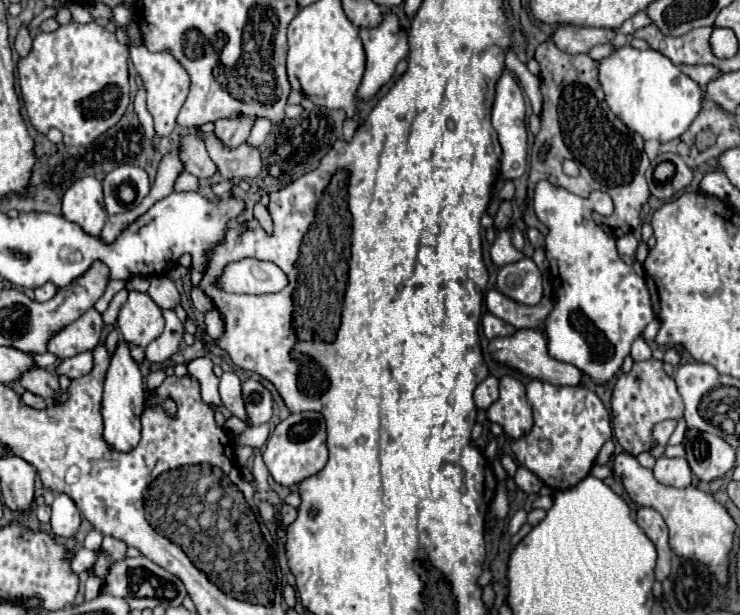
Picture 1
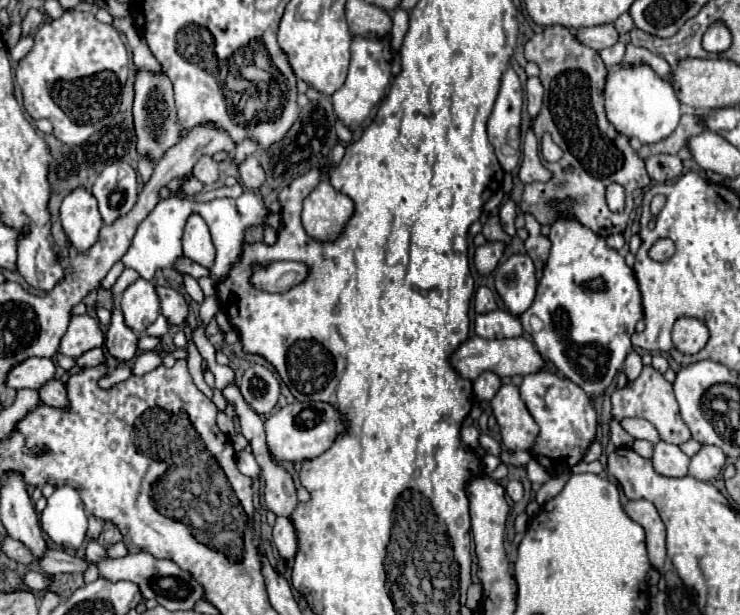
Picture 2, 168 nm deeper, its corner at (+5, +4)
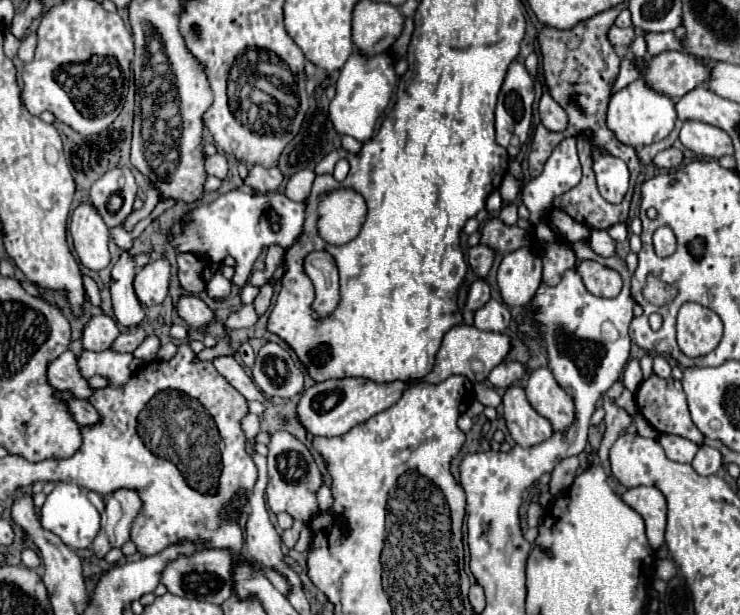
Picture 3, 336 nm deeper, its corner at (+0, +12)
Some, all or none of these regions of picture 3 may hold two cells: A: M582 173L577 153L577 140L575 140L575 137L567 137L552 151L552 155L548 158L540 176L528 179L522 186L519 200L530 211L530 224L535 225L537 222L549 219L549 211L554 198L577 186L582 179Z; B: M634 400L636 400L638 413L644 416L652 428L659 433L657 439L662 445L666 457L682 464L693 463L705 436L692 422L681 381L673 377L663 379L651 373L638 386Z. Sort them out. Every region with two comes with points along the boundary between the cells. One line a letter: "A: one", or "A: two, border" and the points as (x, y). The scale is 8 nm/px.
A: one
B: two, border (659, 434), (673, 433), (681, 435), (699, 445)

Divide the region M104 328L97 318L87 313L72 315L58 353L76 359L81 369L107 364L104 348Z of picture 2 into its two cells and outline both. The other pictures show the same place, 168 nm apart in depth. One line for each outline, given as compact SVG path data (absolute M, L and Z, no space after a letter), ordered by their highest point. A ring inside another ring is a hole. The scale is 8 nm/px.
M87 313L82 316L72 315L58 353L74 359L79 358L88 350L104 347L104 333L105 330L97 318L92 318Z
M98 347L93 348L85 352L85 355L79 356L76 358L76 366L79 366L81 369L91 368L94 366L101 366L101 364L107 364L105 356L105 348Z

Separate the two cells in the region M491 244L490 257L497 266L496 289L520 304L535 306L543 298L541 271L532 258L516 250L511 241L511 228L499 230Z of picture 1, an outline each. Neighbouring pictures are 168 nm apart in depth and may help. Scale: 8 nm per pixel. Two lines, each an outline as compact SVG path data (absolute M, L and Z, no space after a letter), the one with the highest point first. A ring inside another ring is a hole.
M511 228L499 230L495 239L489 251L491 260L497 268L506 266L506 264L513 264L513 262L518 262L525 258L524 252L516 250L512 244Z
M530 257L499 267L496 289L520 304L535 306L543 298L543 276L538 269Z

